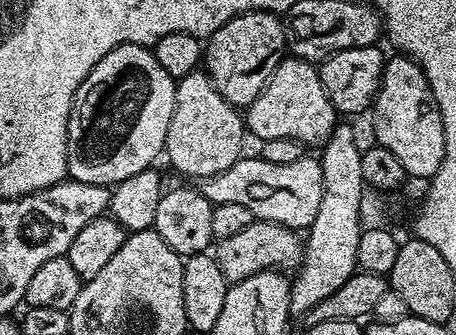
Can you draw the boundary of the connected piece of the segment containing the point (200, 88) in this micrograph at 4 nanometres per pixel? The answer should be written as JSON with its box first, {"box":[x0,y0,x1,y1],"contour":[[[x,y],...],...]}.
{"box":[165,69,245,180],"contour":[[[202,69],[194,70],[178,79],[175,87],[175,107],[169,120],[165,158],[179,174],[188,174],[192,180],[208,178],[225,172],[244,157],[243,134],[245,118],[242,113],[213,84]]]}

